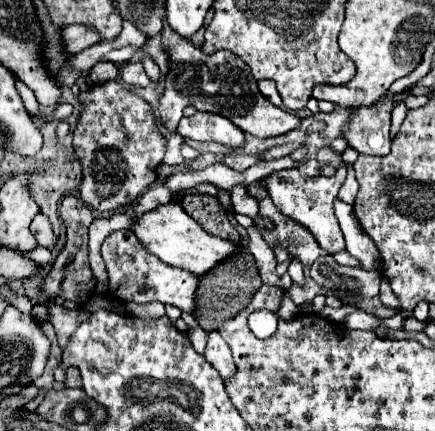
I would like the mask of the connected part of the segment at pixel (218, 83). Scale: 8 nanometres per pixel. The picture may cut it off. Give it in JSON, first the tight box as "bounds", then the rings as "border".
{"bounds":[160,18,302,138],"border":[[[162,18],[162,50],[168,56],[168,72],[166,72],[166,86],[164,96],[160,98],[160,120],[170,130],[176,132],[176,124],[182,118],[182,110],[192,104],[200,112],[212,112],[226,116],[232,120],[240,130],[258,138],[272,138],[286,134],[300,126],[302,118],[296,112],[278,108],[270,104],[258,90],[254,76],[250,74],[248,64],[236,58],[232,52],[218,50],[214,54],[204,54],[196,48],[188,38],[174,32],[166,18]]]}

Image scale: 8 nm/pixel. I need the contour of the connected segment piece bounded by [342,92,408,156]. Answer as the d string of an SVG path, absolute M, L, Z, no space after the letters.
M406 92L386 96L372 106L360 106L352 114L352 122L344 128L344 138L360 154L386 156L390 152L390 112L394 98L408 96Z

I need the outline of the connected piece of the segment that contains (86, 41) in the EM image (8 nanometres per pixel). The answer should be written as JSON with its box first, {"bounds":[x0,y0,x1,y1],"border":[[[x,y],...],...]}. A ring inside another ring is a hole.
{"bounds":[60,24,100,54],"border":[[[74,24],[60,32],[60,40],[62,40],[62,48],[66,54],[76,54],[76,52],[100,42],[100,36],[96,36],[92,32],[92,28],[88,28],[88,26]]]}

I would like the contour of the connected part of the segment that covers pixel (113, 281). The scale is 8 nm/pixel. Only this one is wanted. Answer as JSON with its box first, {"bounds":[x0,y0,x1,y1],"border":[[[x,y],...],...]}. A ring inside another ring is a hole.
{"bounds":[102,230,198,312],"border":[[[118,230],[112,232],[104,244],[102,244],[102,258],[108,268],[110,276],[110,294],[114,298],[126,300],[126,302],[162,302],[162,304],[174,304],[182,312],[194,310],[194,292],[198,286],[198,278],[188,272],[174,266],[164,264],[150,252],[146,252],[136,236],[130,230]]]}

